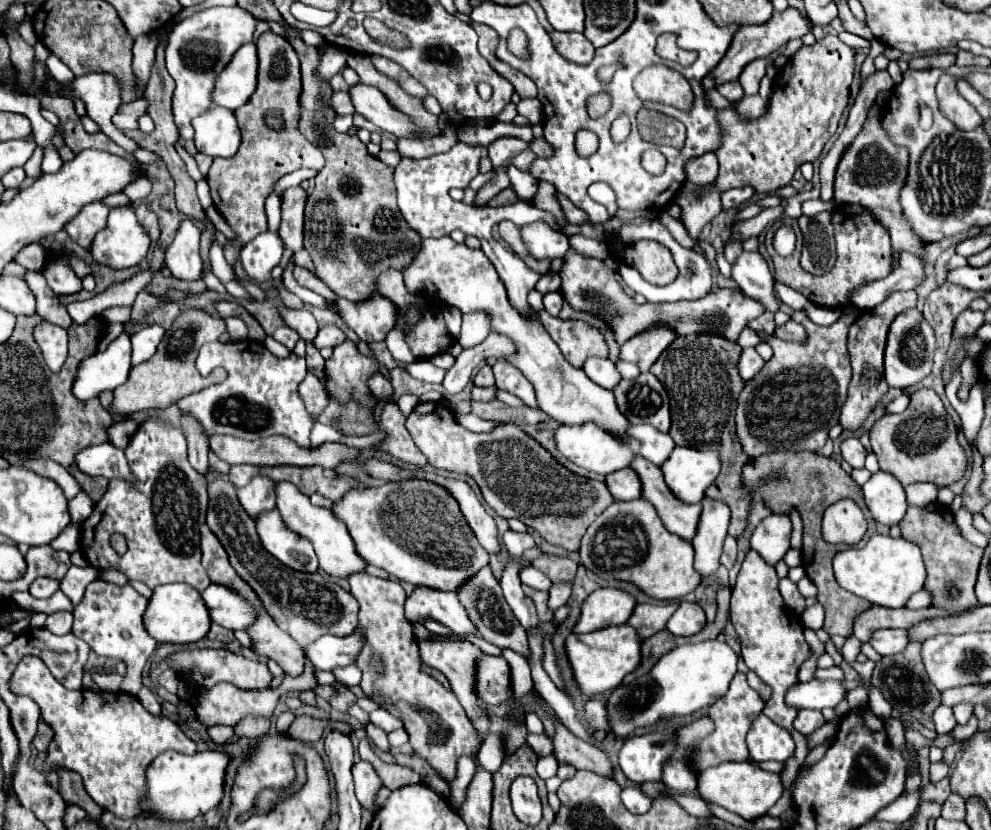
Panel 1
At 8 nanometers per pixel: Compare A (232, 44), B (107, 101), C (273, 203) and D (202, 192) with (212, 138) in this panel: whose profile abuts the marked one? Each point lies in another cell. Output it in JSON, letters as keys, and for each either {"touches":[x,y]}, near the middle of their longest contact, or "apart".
{"A":{"touches":[194,118]},"B":"apart","C":"apart","D":"apart"}

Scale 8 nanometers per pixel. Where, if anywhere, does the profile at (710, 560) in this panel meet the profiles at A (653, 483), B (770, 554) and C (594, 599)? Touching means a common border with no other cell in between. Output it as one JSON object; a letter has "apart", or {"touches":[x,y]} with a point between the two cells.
{"A":{"touches":[698,521]},"B":"apart","C":"apart"}

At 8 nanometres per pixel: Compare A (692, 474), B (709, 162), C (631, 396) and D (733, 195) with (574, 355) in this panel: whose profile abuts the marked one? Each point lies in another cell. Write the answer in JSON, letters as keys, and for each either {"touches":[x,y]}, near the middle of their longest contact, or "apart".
{"A":"apart","B":"apart","C":"apart","D":"apart"}

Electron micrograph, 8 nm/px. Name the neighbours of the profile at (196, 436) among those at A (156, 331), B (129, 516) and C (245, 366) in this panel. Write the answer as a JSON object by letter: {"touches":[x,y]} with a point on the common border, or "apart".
{"A":"apart","B":{"touches":[187,456]},"C":{"touches":[197,424]}}

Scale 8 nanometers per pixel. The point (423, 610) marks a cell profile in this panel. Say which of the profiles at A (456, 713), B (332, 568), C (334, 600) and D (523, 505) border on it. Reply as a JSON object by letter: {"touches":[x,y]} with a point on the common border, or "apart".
{"A":{"touches":[404,612]},"B":"apart","C":"apart","D":"apart"}

